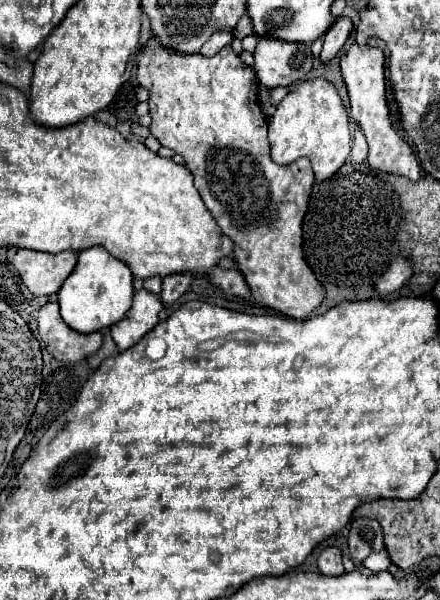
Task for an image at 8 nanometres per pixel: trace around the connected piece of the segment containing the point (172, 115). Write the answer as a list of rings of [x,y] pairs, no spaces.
[[[151,33],[147,43],[135,55],[139,85],[149,91],[149,115],[153,119],[151,133],[161,145],[171,147],[185,159],[185,167],[195,177],[207,209],[215,217],[221,231],[235,241],[235,261],[257,303],[271,307],[293,319],[307,319],[325,299],[325,287],[315,279],[307,259],[303,259],[303,215],[315,183],[309,159],[297,159],[291,165],[277,165],[269,157],[267,115],[259,101],[259,83],[251,67],[247,67],[231,45],[219,53],[205,57],[201,53],[179,53],[159,43]]]

